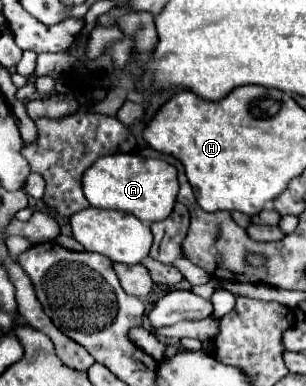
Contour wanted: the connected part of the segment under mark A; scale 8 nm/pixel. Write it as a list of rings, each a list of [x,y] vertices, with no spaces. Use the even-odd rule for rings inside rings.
[[[116,153],[100,157],[82,177],[84,197],[92,207],[118,209],[136,215],[142,223],[152,225],[154,221],[166,219],[176,201],[178,179],[176,167],[162,159],[140,157],[136,153]]]

